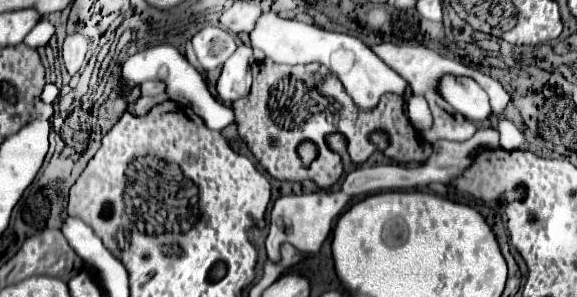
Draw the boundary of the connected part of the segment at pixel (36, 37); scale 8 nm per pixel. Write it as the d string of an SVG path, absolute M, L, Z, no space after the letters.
M37 28L37 30L31 30L31 32L29 32L27 36L25 36L23 44L31 46L31 48L39 48L39 46L47 46L53 34L55 34L55 28L41 28L41 30Z

